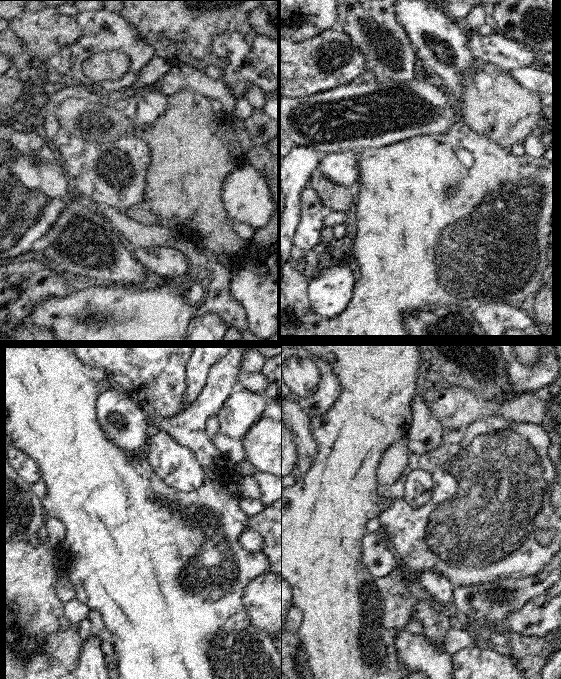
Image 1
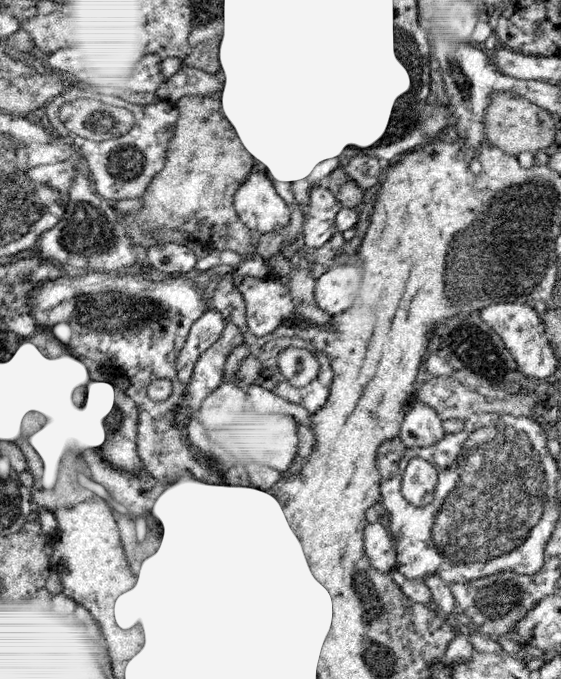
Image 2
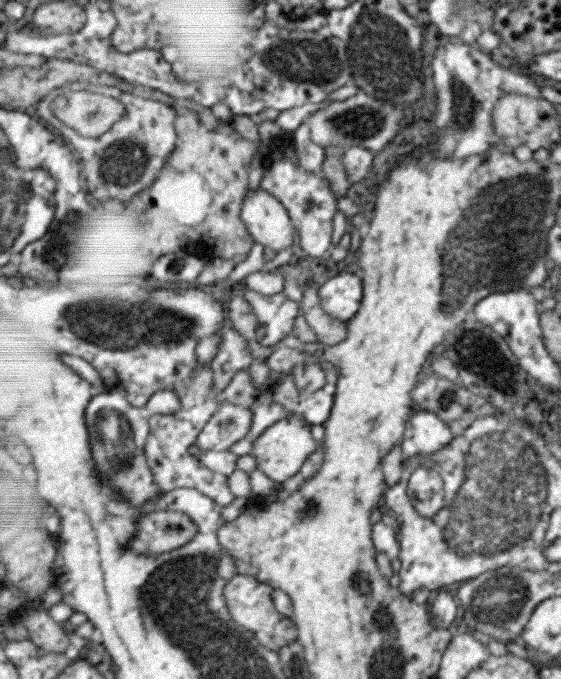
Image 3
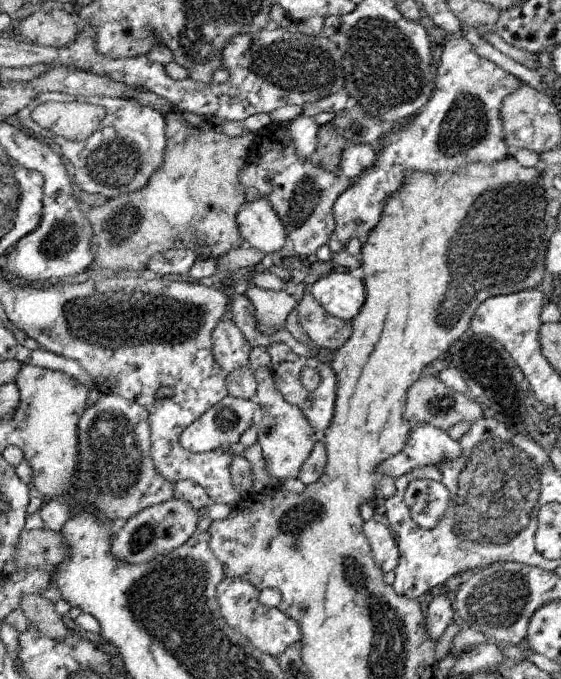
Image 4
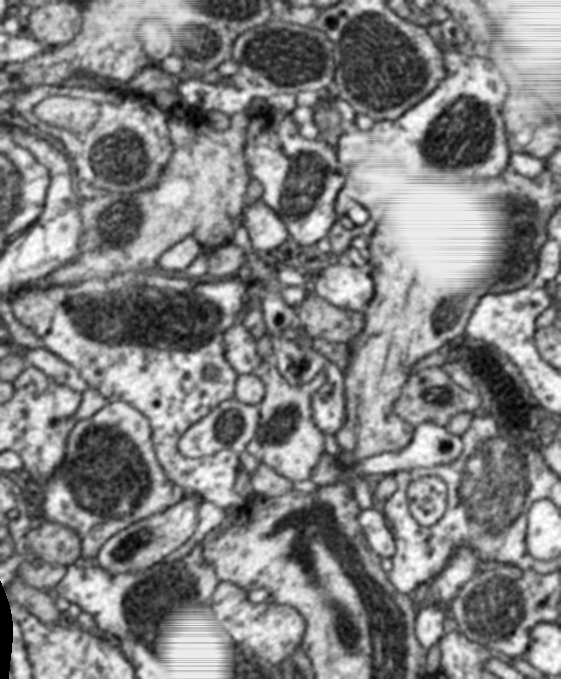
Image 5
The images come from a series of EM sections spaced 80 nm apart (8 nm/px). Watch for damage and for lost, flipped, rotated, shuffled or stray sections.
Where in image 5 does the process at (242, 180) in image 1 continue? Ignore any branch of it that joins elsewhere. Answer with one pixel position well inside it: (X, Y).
(266, 231)

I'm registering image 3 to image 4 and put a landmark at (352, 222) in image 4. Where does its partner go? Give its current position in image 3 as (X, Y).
(353, 224)

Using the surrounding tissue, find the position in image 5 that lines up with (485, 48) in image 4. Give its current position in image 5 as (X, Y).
(482, 46)

